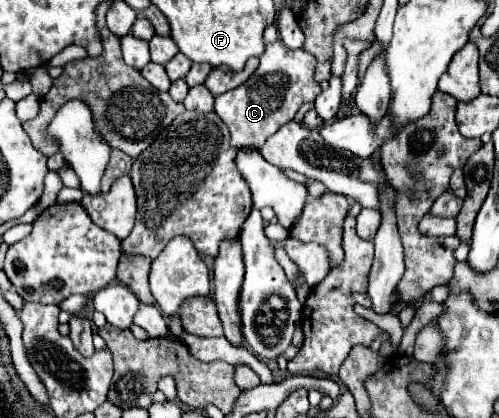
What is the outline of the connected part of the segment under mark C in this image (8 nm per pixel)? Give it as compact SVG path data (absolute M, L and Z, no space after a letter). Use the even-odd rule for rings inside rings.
M281 40L267 44L261 64L251 78L229 94L225 92L215 98L215 112L227 124L233 148L255 148L257 144L263 144L277 128L293 120L303 102L313 102L317 98L321 86L313 80L315 64L315 56L305 50L291 50Z

